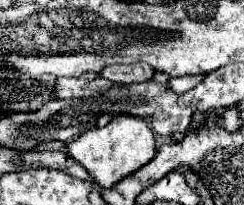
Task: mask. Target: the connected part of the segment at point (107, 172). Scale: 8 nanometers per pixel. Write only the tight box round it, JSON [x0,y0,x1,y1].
[65,115,155,189]

